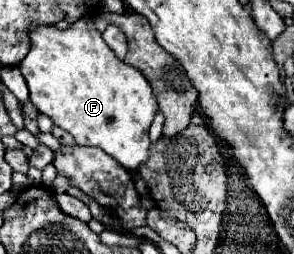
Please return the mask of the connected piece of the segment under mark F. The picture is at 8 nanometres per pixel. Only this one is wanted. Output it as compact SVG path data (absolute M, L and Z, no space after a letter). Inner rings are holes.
M90 17L72 23L68 29L36 27L30 33L32 47L18 65L28 81L30 101L48 115L54 125L66 129L78 145L92 145L106 151L128 171L148 161L148 129L158 113L158 103L146 77L114 57Z

